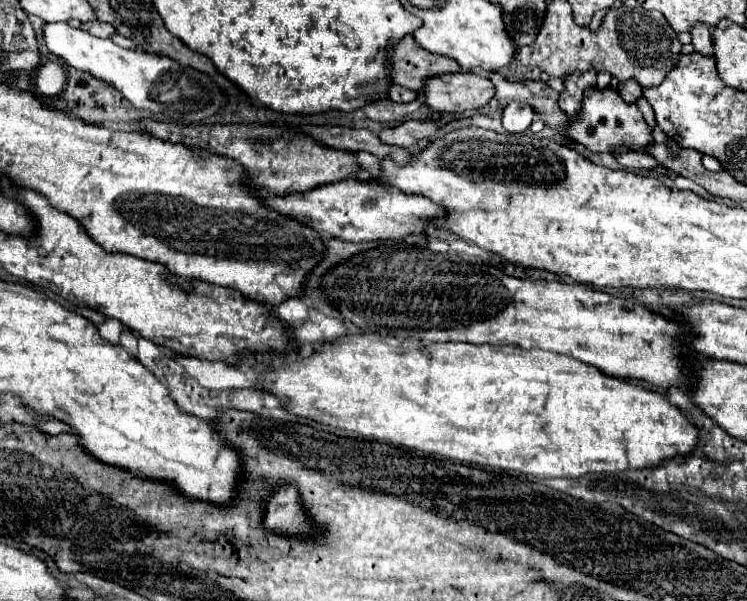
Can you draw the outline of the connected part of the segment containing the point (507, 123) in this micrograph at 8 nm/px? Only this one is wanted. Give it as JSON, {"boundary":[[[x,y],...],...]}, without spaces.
{"boundary":[[[509,102],[503,110],[503,128],[507,132],[525,132],[533,122],[533,108],[525,102]]]}

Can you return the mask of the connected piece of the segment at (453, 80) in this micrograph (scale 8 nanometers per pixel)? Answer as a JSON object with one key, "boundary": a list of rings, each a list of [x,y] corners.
{"boundary":[[[455,72],[427,78],[419,94],[435,112],[465,114],[485,106],[493,98],[495,88],[485,76],[473,72]]]}

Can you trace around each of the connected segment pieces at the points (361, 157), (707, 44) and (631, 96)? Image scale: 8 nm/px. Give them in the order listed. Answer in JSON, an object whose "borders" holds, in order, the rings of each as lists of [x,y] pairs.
{"borders":[[[[351,152],[351,154],[355,154],[357,162],[369,176],[379,176],[379,160],[373,154],[369,152]]],[[[695,24],[695,28],[691,28],[691,38],[693,38],[693,46],[695,52],[703,54],[703,56],[711,56],[713,54],[713,44],[711,44],[711,28],[707,28],[707,24]]],[[[625,80],[617,88],[619,88],[619,94],[623,96],[623,100],[627,100],[627,102],[637,102],[641,98],[641,90],[643,90],[639,84],[635,84],[635,80]]]]}

